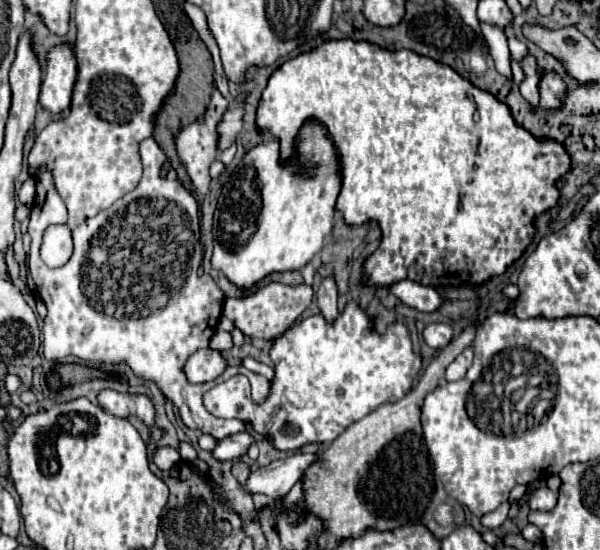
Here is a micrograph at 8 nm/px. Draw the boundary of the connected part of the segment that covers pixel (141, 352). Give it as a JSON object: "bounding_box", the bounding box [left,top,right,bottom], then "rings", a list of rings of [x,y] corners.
{"bounding_box":[27,138,271,440],"rings":[[[147,138],[145,142],[141,142],[143,178],[139,186],[131,194],[125,194],[123,198],[119,198],[111,208],[101,210],[97,216],[89,218],[87,222],[83,222],[73,230],[71,234],[73,254],[69,262],[59,268],[49,268],[41,260],[39,250],[41,250],[45,230],[49,226],[67,222],[67,210],[61,196],[55,192],[51,178],[47,174],[37,178],[37,198],[29,220],[29,234],[33,244],[31,244],[31,254],[27,264],[29,264],[29,274],[37,286],[37,292],[41,300],[47,304],[47,316],[43,324],[45,358],[59,360],[71,354],[93,364],[125,362],[135,376],[157,384],[157,388],[165,394],[165,398],[179,410],[179,416],[187,428],[209,434],[215,440],[223,440],[231,434],[243,432],[245,422],[215,418],[203,408],[203,394],[213,386],[229,380],[235,374],[245,374],[253,388],[253,402],[261,404],[265,402],[271,384],[267,378],[255,372],[249,372],[243,366],[233,366],[233,368],[229,366],[219,378],[205,384],[191,384],[183,374],[183,366],[187,358],[195,350],[209,346],[209,340],[215,334],[217,320],[221,316],[221,306],[225,296],[215,284],[215,280],[199,270],[201,258],[203,258],[203,248],[199,242],[199,204],[179,180],[167,180],[159,176],[159,164],[163,164],[165,156],[157,148],[159,144],[155,138]]]}

